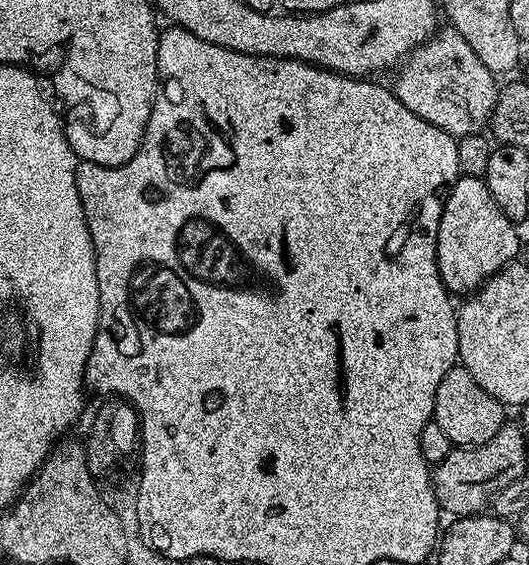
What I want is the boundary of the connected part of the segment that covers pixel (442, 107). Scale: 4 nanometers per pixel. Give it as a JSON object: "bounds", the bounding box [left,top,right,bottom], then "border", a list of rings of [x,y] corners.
{"bounds":[393,28,501,139],"border":[[[440,28],[435,36],[411,52],[411,56],[402,62],[398,73],[399,78],[396,79],[395,85],[393,84],[395,98],[405,103],[405,107],[409,107],[413,115],[433,123],[433,127],[441,127],[441,131],[456,139],[465,135],[483,133],[488,128],[501,92],[501,85],[500,82],[495,82],[498,81],[496,74],[491,73],[489,67],[481,63],[481,59],[477,59],[473,47],[469,47],[469,43],[465,43],[465,39],[461,39],[461,35],[455,29]]]}

